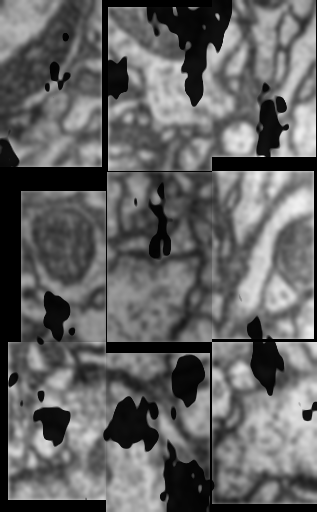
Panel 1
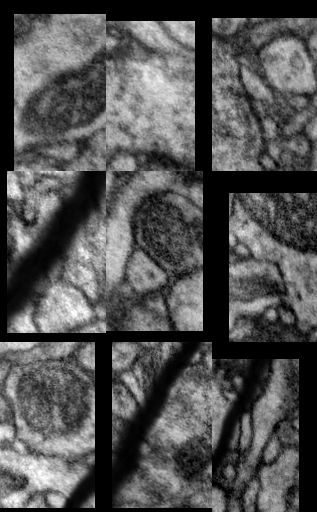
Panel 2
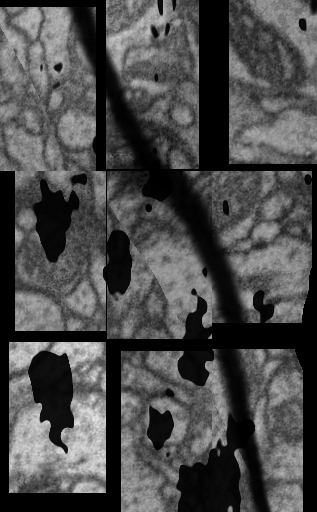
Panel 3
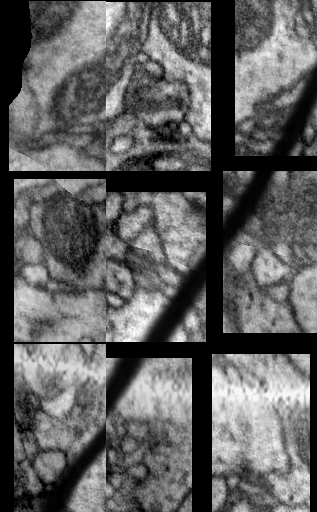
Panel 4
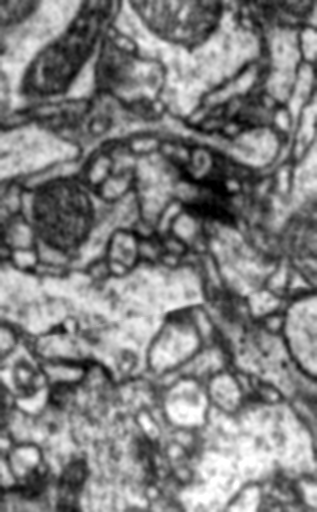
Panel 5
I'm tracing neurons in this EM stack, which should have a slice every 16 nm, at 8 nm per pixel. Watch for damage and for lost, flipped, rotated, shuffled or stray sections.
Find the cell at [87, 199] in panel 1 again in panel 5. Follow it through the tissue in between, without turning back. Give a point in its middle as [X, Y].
[98, 170]

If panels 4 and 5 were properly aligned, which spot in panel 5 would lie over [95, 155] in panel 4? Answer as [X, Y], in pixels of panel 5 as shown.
[65, 137]

